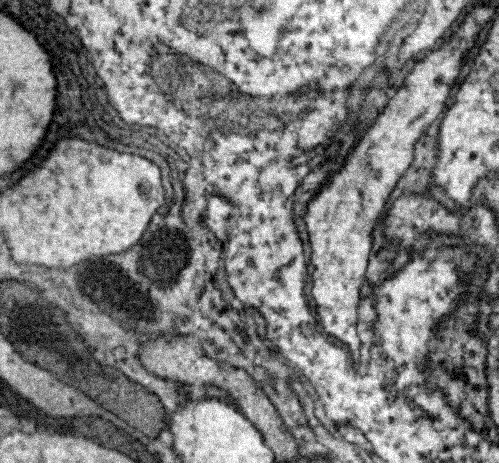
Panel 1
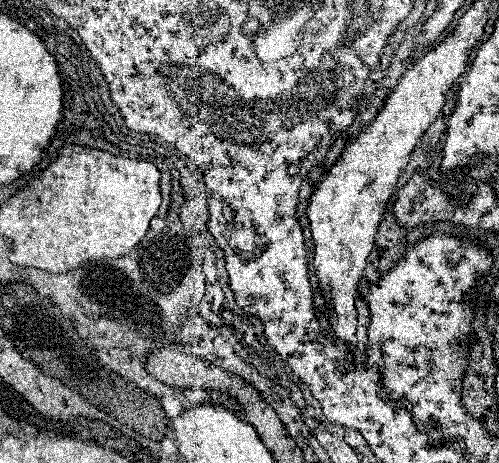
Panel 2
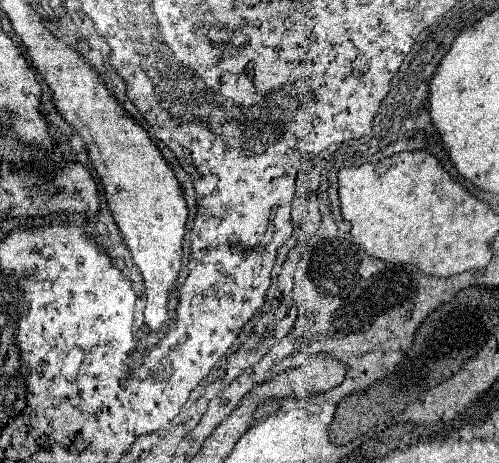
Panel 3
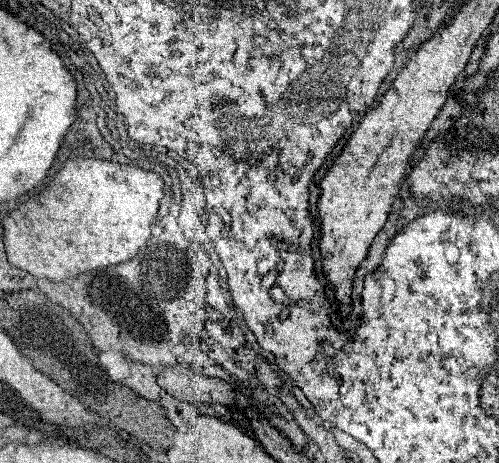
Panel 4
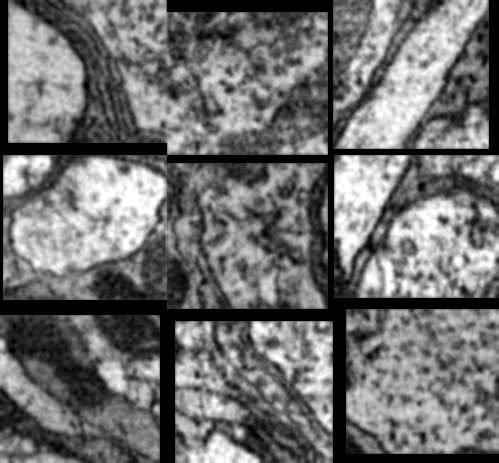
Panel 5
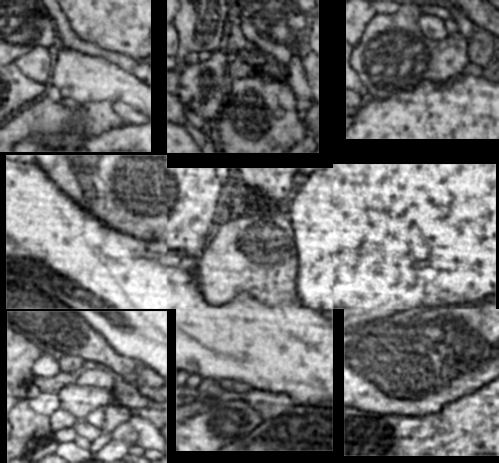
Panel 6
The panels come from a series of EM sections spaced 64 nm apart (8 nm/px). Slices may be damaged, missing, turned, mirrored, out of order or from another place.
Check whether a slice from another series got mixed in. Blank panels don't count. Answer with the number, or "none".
6

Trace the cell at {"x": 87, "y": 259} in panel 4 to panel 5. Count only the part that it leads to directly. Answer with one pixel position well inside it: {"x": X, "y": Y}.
{"x": 101, "y": 210}

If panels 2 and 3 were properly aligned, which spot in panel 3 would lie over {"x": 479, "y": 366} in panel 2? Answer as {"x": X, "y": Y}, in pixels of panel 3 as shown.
{"x": 19, "y": 366}

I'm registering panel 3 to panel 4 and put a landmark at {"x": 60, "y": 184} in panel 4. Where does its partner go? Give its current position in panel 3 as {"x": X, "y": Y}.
{"x": 438, "y": 184}

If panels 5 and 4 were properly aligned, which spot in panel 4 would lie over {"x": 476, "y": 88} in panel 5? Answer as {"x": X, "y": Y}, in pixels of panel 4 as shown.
{"x": 486, "y": 94}

